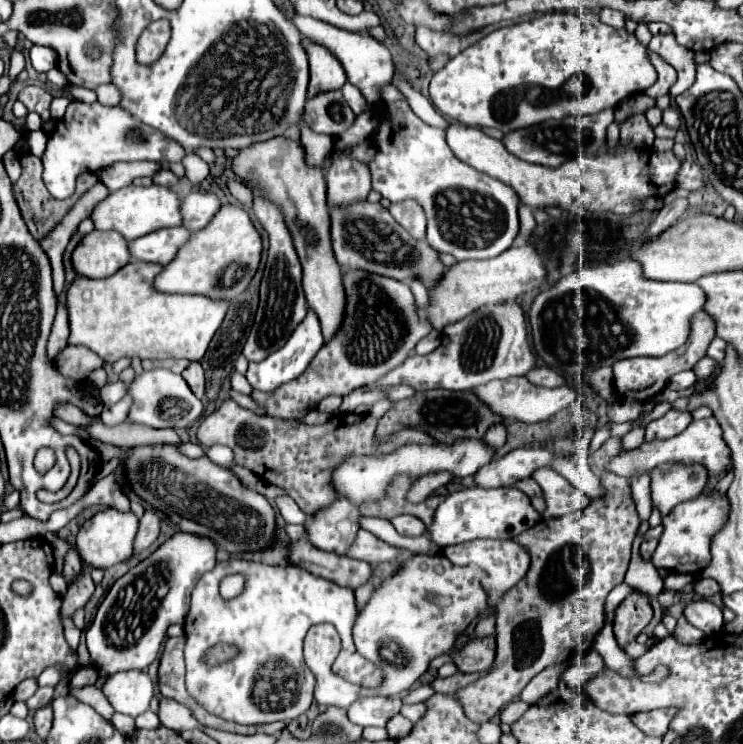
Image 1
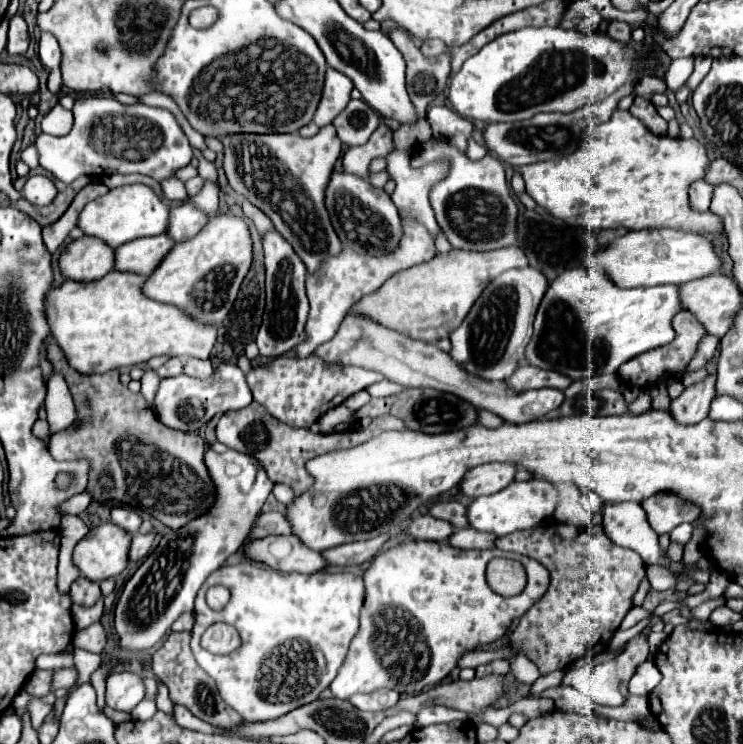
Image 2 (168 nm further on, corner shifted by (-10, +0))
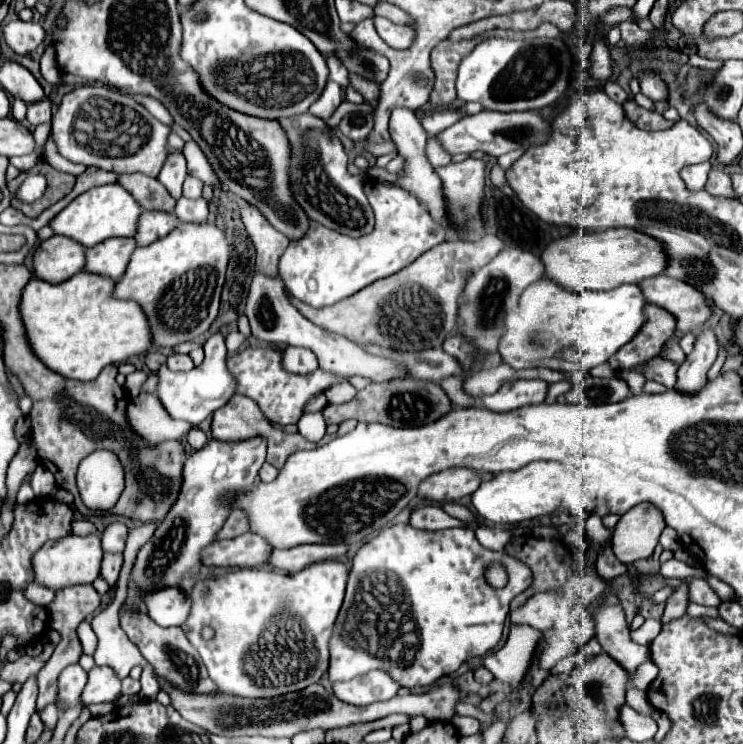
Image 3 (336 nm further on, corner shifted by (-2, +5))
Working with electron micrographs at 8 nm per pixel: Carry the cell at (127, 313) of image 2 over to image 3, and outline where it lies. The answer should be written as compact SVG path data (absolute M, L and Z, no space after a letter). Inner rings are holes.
M90 271L76 273L72 279L64 283L48 283L42 279L30 279L22 293L22 317L26 321L26 333L30 333L30 341L34 341L34 349L38 349L38 357L46 361L56 373L62 373L68 379L92 381L98 377L100 369L114 363L126 363L132 355L148 353L154 347L152 331L144 309L136 301L116 299L112 295L116 281L110 277L102 277Z

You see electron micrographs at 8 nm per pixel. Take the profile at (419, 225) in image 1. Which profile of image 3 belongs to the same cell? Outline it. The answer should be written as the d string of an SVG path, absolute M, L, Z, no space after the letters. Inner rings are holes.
M460 110L435 111L424 115L421 124L428 135L435 135L463 117L464 115L460 113Z

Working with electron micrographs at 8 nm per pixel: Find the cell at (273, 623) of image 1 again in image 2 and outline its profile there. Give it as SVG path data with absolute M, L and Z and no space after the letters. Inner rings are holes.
M242 562L236 566L222 566L202 584L196 596L196 622L192 628L192 652L198 664L214 678L222 700L234 708L246 722L262 722L268 718L278 718L298 706L314 702L322 690L334 680L350 640L358 632L358 614L364 602L364 582L362 576L352 572L318 572L318 574L284 574L272 568L262 568L254 562ZM210 586L226 586L230 590L230 602L222 612L208 608L204 596ZM212 622L232 624L240 638L242 646L228 654L216 656L206 652L200 646L200 636Z

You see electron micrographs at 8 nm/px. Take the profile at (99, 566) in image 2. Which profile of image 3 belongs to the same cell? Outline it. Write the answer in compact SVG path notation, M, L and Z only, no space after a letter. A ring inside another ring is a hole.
M98 533L80 537L80 535L66 535L58 541L48 541L42 545L38 553L34 553L34 573L36 581L58 591L68 585L82 585L92 583L100 575L102 565L102 539Z

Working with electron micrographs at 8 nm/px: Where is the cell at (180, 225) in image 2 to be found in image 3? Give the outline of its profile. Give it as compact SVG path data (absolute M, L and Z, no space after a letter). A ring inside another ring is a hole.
M144 211L140 217L136 241L138 245L150 245L166 237L178 225L178 217L166 211Z

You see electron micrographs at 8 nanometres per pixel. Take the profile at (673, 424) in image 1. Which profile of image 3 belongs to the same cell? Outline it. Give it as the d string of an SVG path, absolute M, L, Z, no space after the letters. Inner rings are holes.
M702 329L696 333L694 351L686 357L686 361L678 369L678 381L674 385L676 391L684 395L696 395L706 387L706 373L718 357L718 339L712 329Z

